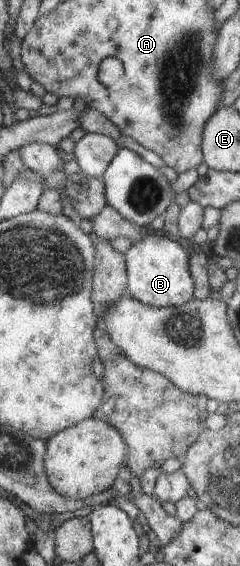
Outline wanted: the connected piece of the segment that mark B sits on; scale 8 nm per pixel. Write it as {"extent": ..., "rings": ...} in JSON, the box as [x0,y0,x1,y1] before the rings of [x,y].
{"extent":[124,232,194,308],"rings":[[[152,232],[124,254],[128,278],[127,294],[153,308],[178,307],[194,298],[194,280],[190,273],[189,250],[182,241]]]}

